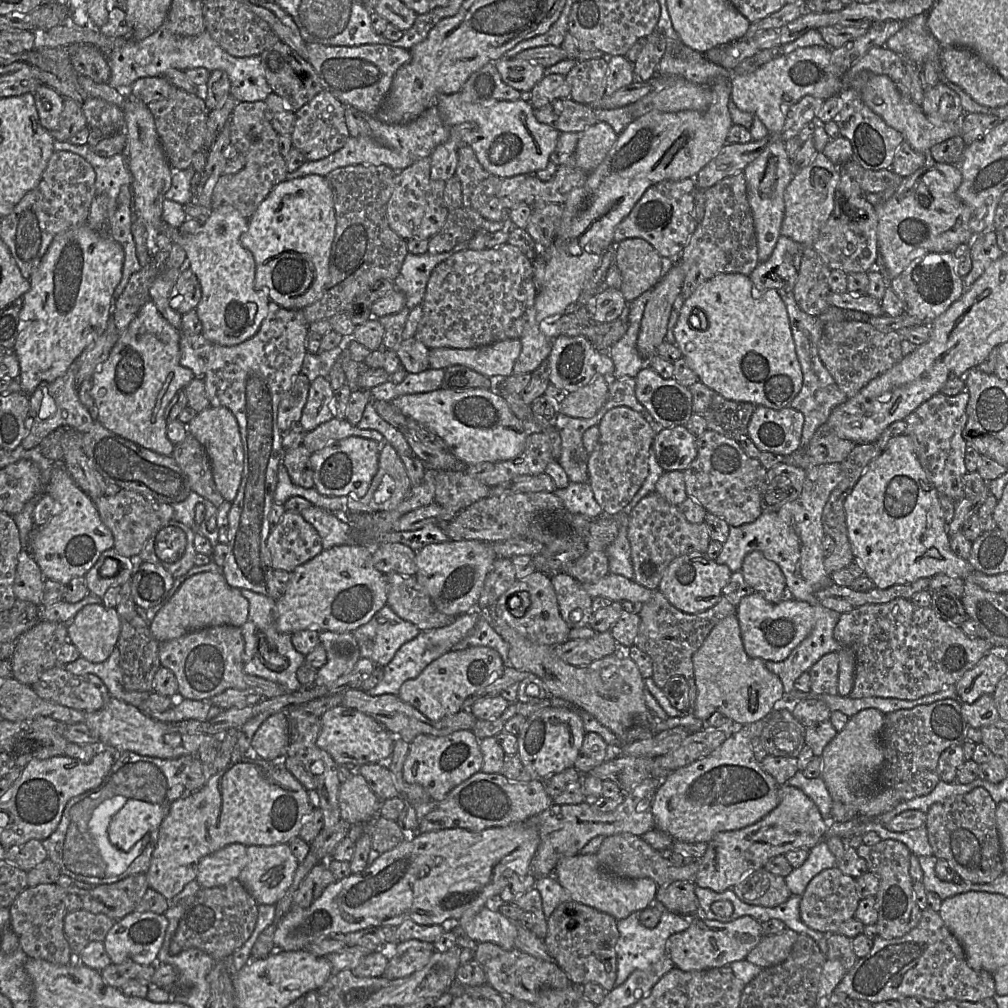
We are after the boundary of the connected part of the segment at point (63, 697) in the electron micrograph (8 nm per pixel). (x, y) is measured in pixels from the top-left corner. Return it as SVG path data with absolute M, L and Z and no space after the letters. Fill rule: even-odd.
M62 665L43 672L31 688L44 700L85 713L102 709L110 699L107 687L98 676L94 674L75 675L66 671Z

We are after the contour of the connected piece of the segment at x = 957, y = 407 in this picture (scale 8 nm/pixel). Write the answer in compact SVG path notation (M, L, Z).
M968 390L947 396L941 392L934 394L905 419L905 433L912 439L916 456L928 478L940 494L960 501L964 497L963 477L968 472L965 466L967 442L962 436L968 417L966 406Z

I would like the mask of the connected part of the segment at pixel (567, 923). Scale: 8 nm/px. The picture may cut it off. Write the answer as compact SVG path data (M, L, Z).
M570 899L560 903L547 919L547 934L543 941L572 984L582 986L595 982L608 992L615 986L618 939L617 920L613 916Z

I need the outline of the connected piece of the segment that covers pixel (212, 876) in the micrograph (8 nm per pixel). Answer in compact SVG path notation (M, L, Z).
M229 844L203 857L198 864L196 880L202 888L223 886L237 879L247 863L247 846Z

